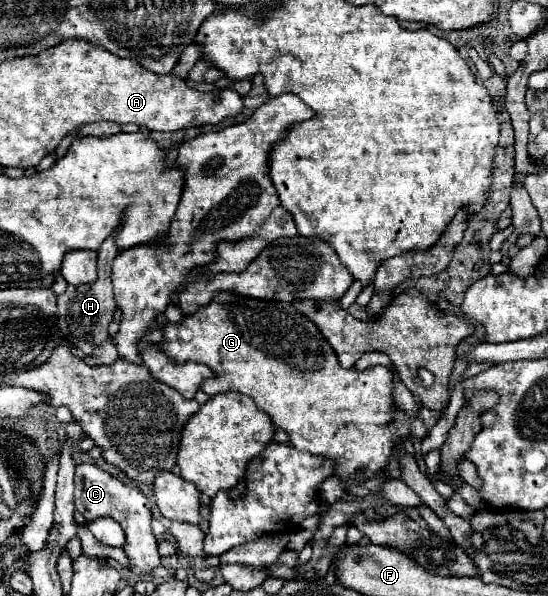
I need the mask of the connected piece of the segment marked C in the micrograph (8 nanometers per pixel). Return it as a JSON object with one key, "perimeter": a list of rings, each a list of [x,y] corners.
{"perimeter":[[[81,463],[75,469],[75,509],[85,517],[93,519],[99,515],[109,515],[113,517],[125,531],[127,545],[123,545],[123,551],[129,559],[129,567],[135,575],[147,575],[155,567],[159,567],[159,553],[157,553],[157,539],[151,531],[151,509],[149,509],[149,499],[135,487],[121,483],[119,479],[113,479],[109,473],[101,471],[95,465]]]}

